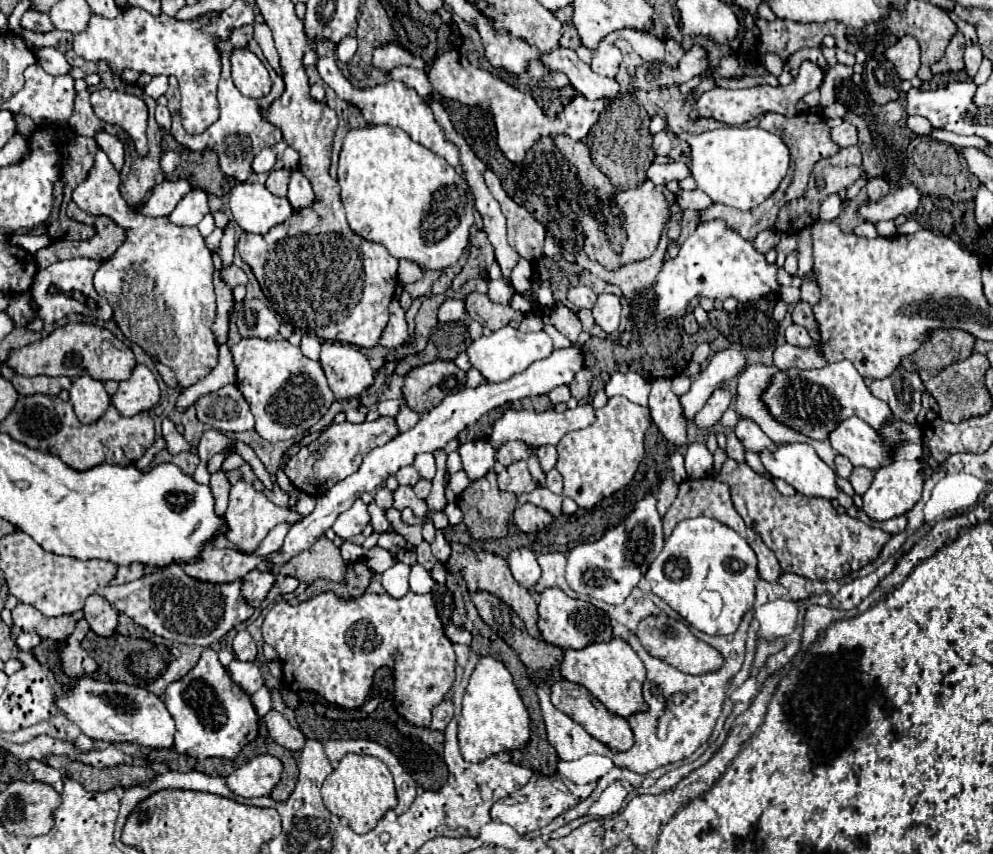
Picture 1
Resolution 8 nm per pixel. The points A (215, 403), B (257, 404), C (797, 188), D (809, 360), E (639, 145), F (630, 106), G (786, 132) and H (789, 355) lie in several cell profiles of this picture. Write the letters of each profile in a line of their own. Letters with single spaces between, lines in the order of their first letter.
A
B
C G
D H
E F

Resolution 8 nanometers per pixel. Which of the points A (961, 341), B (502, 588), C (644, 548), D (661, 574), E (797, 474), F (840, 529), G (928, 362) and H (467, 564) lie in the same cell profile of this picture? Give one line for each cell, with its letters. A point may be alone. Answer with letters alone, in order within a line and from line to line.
A G
B H
C
D
E
F

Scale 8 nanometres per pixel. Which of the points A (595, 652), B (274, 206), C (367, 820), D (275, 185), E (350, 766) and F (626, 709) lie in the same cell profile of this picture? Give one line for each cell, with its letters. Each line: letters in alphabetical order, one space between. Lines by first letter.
A F
B
C E
D

